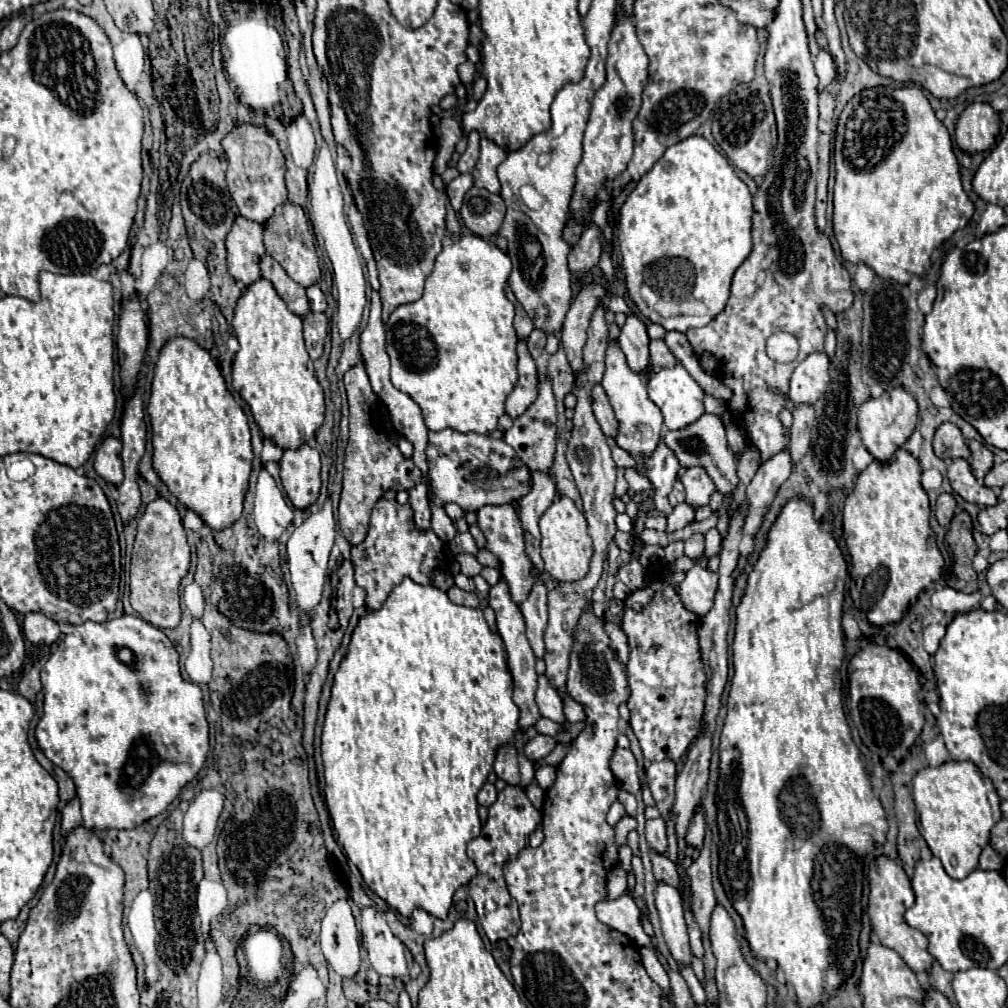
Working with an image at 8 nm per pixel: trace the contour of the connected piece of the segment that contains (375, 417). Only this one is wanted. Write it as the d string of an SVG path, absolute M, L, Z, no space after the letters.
M364 363L355 365L344 374L344 385L349 405L349 438L346 447L346 461L344 461L344 485L342 485L342 497L340 497L340 529L344 537L358 545L364 541L368 525L370 525L370 513L374 503L388 491L410 491L414 485L422 483L424 477L420 469L412 463L412 459L406 459L396 445L390 443L386 435L382 435L382 415L378 403L378 395L370 389L370 379L366 375Z

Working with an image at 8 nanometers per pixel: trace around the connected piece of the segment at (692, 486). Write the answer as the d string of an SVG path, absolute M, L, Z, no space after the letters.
M688 467L682 477L680 477L684 489L686 489L686 501L692 507L700 507L706 505L712 491L714 491L714 483L712 479L708 479L708 473L704 471L704 467Z

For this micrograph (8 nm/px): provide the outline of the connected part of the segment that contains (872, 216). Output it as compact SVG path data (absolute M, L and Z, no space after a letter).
M910 85L910 87L872 87L872 89L864 89L860 91L860 95L854 95L840 119L838 119L838 129L836 129L836 141L834 141L834 163L836 163L836 185L834 185L834 217L832 217L832 225L834 225L834 237L840 245L842 257L850 263L866 263L868 267L872 267L876 271L878 277L888 279L888 281L898 281L898 283L908 283L912 279L912 275L924 275L930 267L930 255L932 251L942 245L946 239L952 237L952 233L960 227L964 227L968 223L968 219L974 213L974 205L968 199L968 195L962 189L960 183L960 169L958 169L958 159L954 155L954 147L952 147L952 139L950 133L946 129L946 125L934 115L932 105L928 103L924 91L918 85Z

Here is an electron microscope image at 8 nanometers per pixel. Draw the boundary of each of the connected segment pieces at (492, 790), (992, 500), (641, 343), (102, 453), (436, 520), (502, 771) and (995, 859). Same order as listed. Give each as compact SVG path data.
M486 783L478 793L478 803L490 807L496 801L496 787L492 783Z
M952 459L952 465L948 467L948 479L952 489L968 503L984 507L984 505L996 505L998 501L992 489L976 483L966 459Z
M634 313L628 315L626 323L622 325L622 331L618 335L618 341L622 345L622 351L628 359L628 365L636 371L642 373L644 367L648 365L648 333L646 325L642 319L638 319Z
M104 437L104 441L98 445L96 455L94 455L94 469L96 473L114 485L120 485L124 475L122 475L122 459L120 459L122 443L116 437Z
M430 507L430 509L432 509L432 529L434 529L434 533L442 541L450 543L454 539L454 535L456 535L454 521L446 515L446 511L442 507Z
M512 743L498 747L496 753L496 763L494 771L500 779L504 779L508 785L518 785L520 783L520 773L518 773L518 759L516 759L516 749Z
M986 845L980 853L980 869L1002 869L1004 857L1000 857L992 845Z

